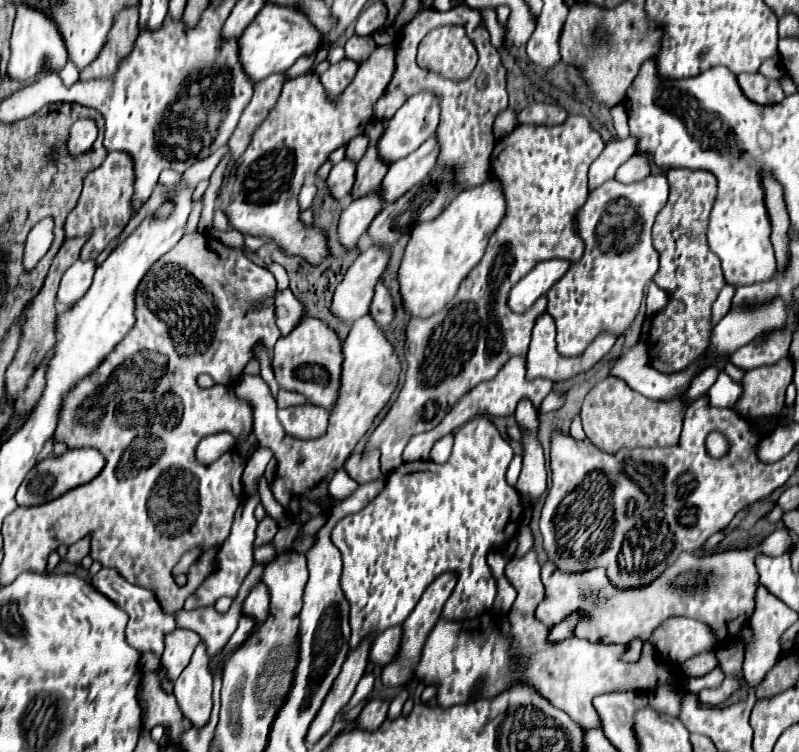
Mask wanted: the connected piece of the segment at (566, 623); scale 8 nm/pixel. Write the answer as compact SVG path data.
M574 613L574 615L566 617L566 619L564 619L564 621L560 621L558 625L554 625L554 629L552 629L550 637L552 637L552 639L556 639L556 641L560 641L560 639L568 639L570 635L574 635L574 629L576 629L578 619L580 619L580 613Z

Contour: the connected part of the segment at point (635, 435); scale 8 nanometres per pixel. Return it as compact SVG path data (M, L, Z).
M609 376L598 383L584 399L580 419L590 443L606 453L634 447L668 447L678 443L682 431L684 395L678 401L652 401L629 389L625 382Z

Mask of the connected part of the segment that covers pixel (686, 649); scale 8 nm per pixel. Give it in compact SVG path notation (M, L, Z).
M668 617L652 633L658 655L668 655L672 663L684 663L686 659L714 651L718 647L716 635L710 625L690 617Z

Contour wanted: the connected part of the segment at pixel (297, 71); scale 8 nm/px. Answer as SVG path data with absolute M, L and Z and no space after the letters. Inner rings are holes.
M314 51L314 55L302 55L302 57L286 71L286 77L294 79L294 77L298 77L298 75L310 73L310 71L314 69L314 63L316 63L316 53L318 53L318 51Z

